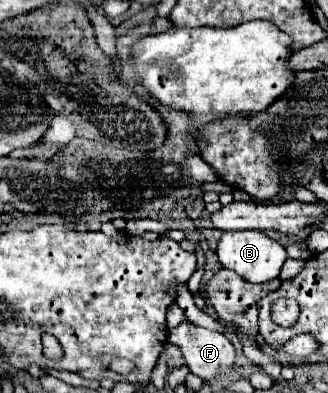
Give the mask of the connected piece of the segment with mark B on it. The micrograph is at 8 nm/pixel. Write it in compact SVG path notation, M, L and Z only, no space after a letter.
M256 230L224 232L218 242L216 254L218 254L222 268L234 270L236 274L240 274L248 282L268 282L268 280L278 278L280 268L288 258L288 252L280 242L268 238L264 232L256 232Z

